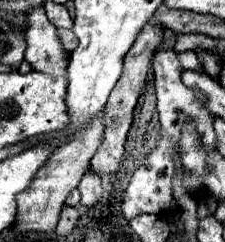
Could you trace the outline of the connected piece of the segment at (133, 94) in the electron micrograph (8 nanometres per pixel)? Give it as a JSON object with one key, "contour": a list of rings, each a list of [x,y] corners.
{"contour":[[[147,23],[141,33],[137,35],[137,41],[133,43],[133,47],[129,49],[127,57],[125,57],[125,63],[123,63],[123,73],[121,73],[121,79],[117,81],[117,85],[113,87],[113,93],[109,95],[109,101],[105,105],[105,133],[103,133],[103,143],[99,145],[97,153],[93,155],[93,161],[91,161],[91,167],[101,175],[111,175],[119,169],[121,165],[121,157],[123,157],[123,145],[125,145],[125,139],[127,139],[127,131],[131,127],[131,119],[133,119],[133,109],[137,105],[137,99],[139,95],[143,93],[143,87],[145,87],[145,81],[147,81],[147,75],[149,75],[149,67],[151,67],[151,57],[153,57],[153,51],[161,45],[163,41],[163,29],[159,25],[151,25]]]}

